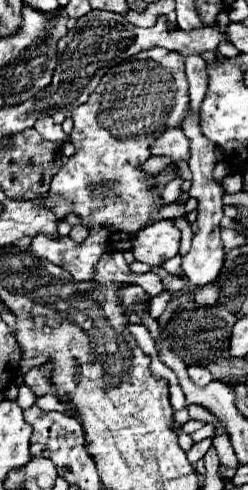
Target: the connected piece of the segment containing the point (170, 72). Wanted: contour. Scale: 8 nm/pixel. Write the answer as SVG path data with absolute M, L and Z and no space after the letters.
M160 47L140 51L134 57L130 57L130 61L120 63L120 67L114 69L114 75L106 75L98 91L92 93L92 97L88 97L84 105L72 111L74 129L70 133L70 141L76 147L76 153L52 177L48 189L48 197L62 197L72 201L72 211L80 217L82 225L90 227L90 233L82 243L72 241L68 235L52 239L39 234L32 239L28 251L36 259L46 259L66 269L68 273L72 273L76 281L94 281L100 257L108 251L114 251L116 245L120 243L130 243L134 233L138 233L138 229L142 229L142 225L146 225L146 221L150 221L150 217L154 217L154 213L158 213L160 207L164 207L160 195L166 183L176 177L174 173L176 165L172 163L156 175L146 173L140 167L152 157L150 155L152 141L170 127L182 127L186 113L188 113L188 81L184 75L184 57L180 53L170 53L168 49Z

